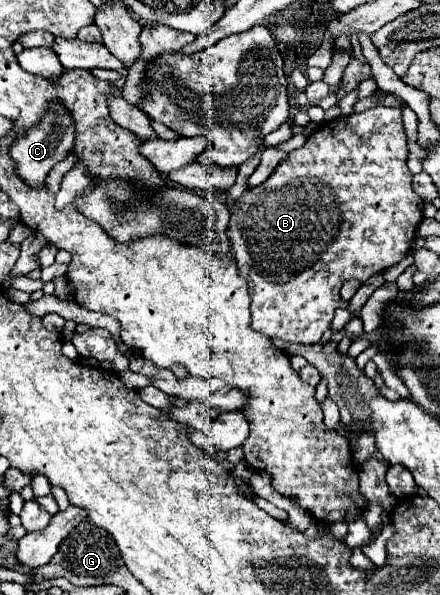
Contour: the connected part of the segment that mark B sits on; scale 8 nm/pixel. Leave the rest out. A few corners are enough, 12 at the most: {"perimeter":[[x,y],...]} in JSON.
{"perimeter":[[400,109],[322,123],[228,237],[252,329],[318,343],[412,251]]}

